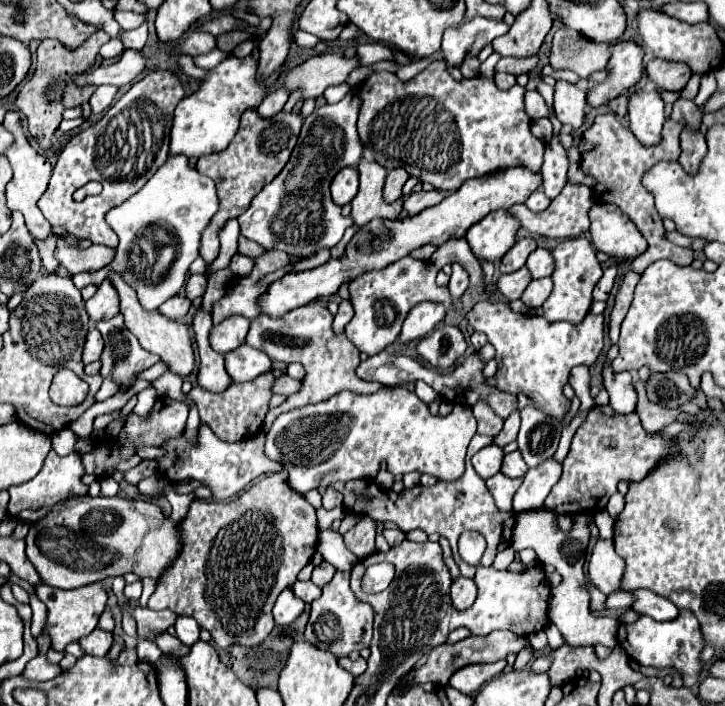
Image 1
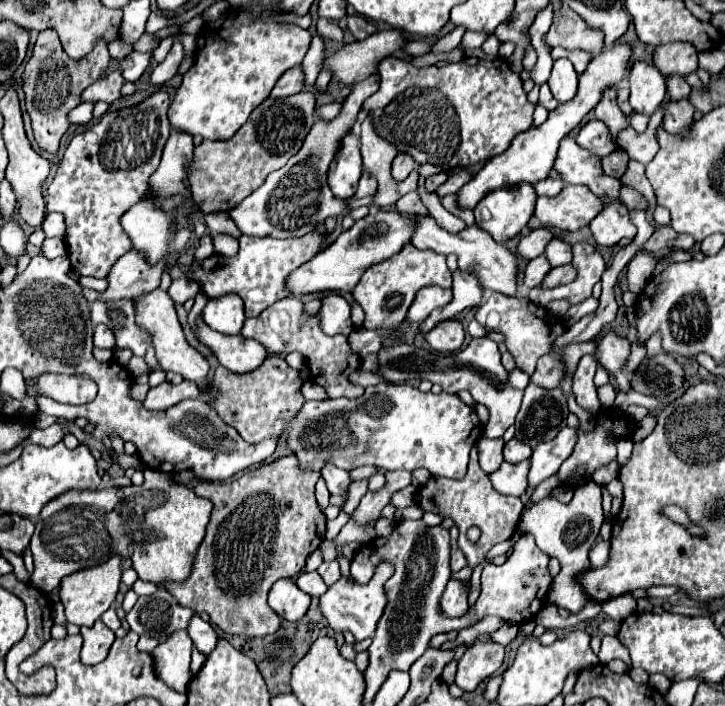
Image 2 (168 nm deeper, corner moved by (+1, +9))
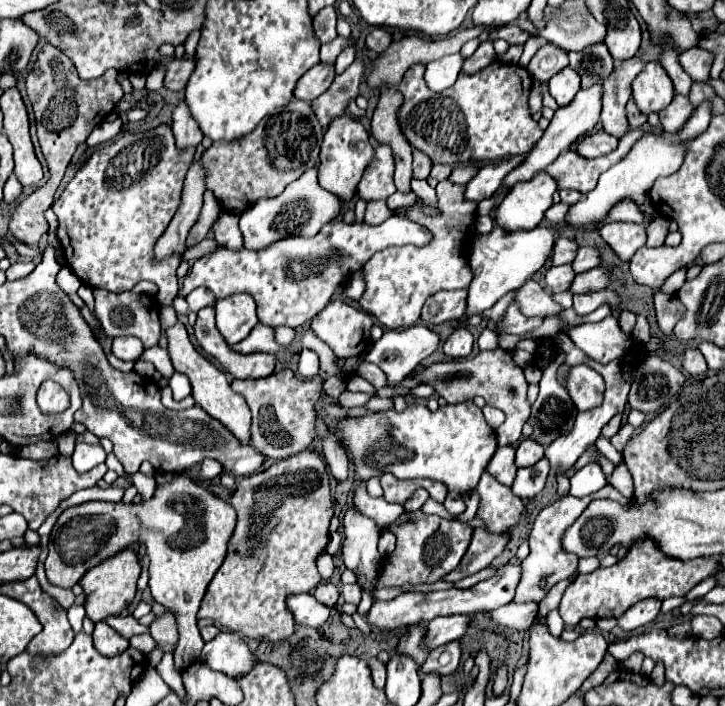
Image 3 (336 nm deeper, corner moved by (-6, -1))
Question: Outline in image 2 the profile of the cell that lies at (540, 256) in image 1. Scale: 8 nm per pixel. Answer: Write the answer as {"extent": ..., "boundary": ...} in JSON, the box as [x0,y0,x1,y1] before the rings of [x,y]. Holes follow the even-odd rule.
{"extent":[545,238,573,266],"boundary":[[[553,238],[545,250],[545,256],[551,262],[551,266],[563,266],[563,264],[571,262],[571,256],[573,256],[571,244],[567,244],[559,238]]]}

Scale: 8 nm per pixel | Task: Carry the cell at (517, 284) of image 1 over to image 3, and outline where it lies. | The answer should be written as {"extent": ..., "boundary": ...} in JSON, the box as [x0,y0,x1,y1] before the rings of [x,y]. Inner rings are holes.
{"extent":[544,264,574,294],"boundary":[[[564,264],[564,266],[552,266],[552,268],[546,272],[546,276],[544,276],[546,286],[548,286],[548,290],[550,290],[552,294],[568,290],[572,278],[574,278],[574,270],[572,270],[570,264]]]}

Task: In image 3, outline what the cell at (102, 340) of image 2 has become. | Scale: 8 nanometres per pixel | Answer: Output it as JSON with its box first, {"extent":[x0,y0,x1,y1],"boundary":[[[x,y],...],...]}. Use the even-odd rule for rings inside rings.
{"extent":[112,336,144,360],"boundary":[[[118,336],[112,338],[112,354],[120,360],[136,360],[138,354],[142,354],[144,346],[134,336]]]}

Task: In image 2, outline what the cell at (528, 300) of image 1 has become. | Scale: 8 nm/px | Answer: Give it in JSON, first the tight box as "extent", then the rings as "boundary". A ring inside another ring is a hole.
{"extent":[541,264,577,288],"boundary":[[[573,264],[557,266],[557,268],[551,268],[551,272],[545,276],[545,280],[543,280],[541,286],[547,286],[547,288],[561,286],[561,284],[567,284],[567,282],[575,280],[575,276],[577,276],[577,272],[575,272],[575,266]]]}

